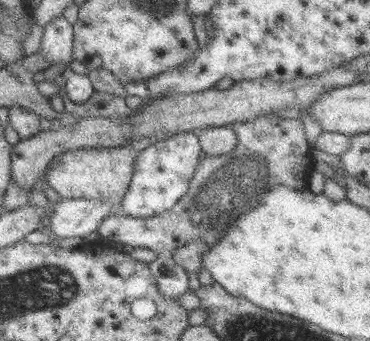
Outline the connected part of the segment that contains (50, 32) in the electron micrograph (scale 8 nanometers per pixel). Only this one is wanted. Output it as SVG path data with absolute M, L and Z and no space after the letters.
M64 16L56 18L44 29L44 41L40 52L44 54L50 64L69 64L73 58L75 48L75 29Z

